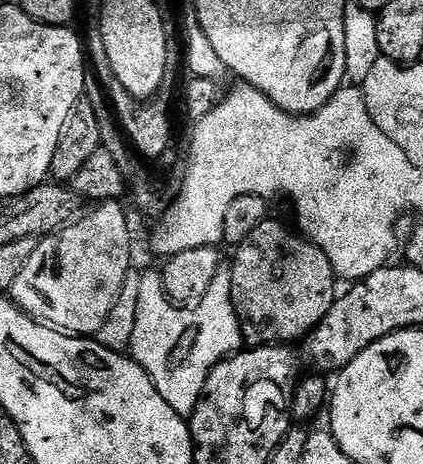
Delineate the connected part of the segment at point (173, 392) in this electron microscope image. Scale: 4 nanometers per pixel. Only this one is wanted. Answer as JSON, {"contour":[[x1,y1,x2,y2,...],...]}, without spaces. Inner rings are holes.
{"contour":[[221,268,209,292,190,308,180,308,163,291,163,275,158,269,142,271,137,288,137,324,129,351,136,364,145,368,153,388,161,392,165,404,182,418,190,419,203,395,211,369,244,349,245,339,231,299,231,272]]}

